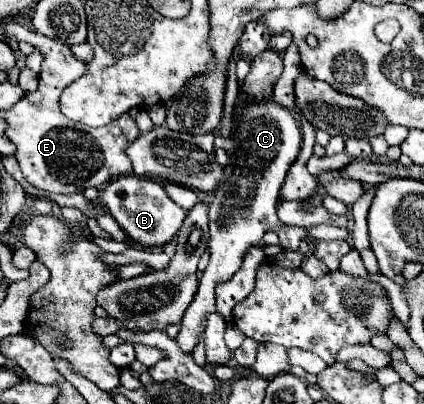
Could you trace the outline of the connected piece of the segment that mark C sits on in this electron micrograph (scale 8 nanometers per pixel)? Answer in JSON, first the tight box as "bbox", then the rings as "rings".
{"bbox":[177,97,303,353],"rings":[[[267,97],[263,101],[237,105],[233,141],[237,143],[237,149],[229,155],[233,161],[231,177],[227,183],[219,185],[219,189],[215,191],[215,199],[209,205],[211,259],[207,269],[203,271],[203,279],[199,281],[201,287],[197,289],[193,303],[181,319],[181,331],[177,335],[177,345],[185,353],[193,353],[201,333],[205,331],[207,317],[217,311],[215,287],[235,275],[247,249],[261,243],[267,231],[281,229],[281,221],[277,219],[279,189],[289,167],[295,163],[301,151],[303,131],[287,107],[273,101],[273,97]]]}

